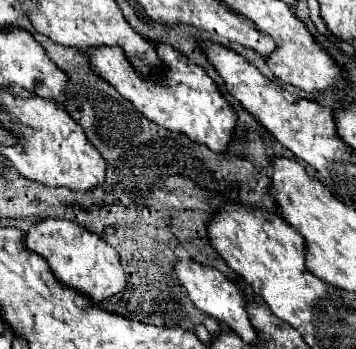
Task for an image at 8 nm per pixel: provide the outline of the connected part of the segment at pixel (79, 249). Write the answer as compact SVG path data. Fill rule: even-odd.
M42 220L26 232L26 246L48 260L50 268L54 270L54 276L60 282L80 292L86 292L94 304L114 296L116 292L122 292L126 286L126 274L120 264L118 252L110 244L100 240L100 236L84 230L82 226L70 220Z

